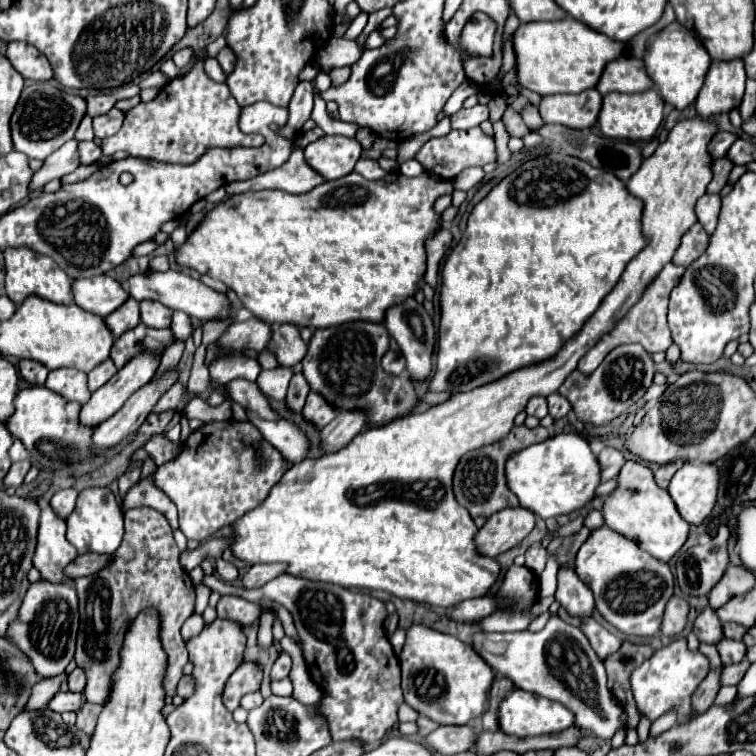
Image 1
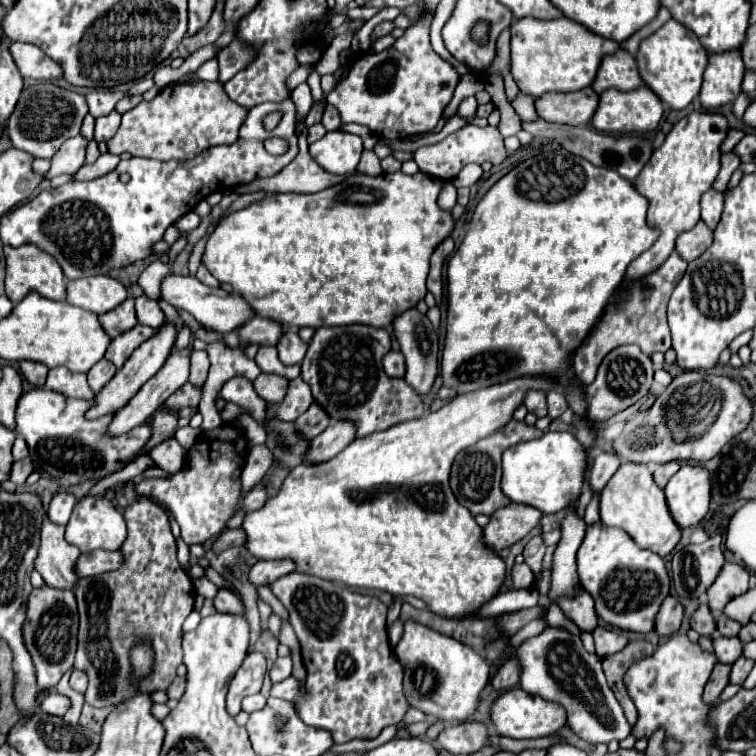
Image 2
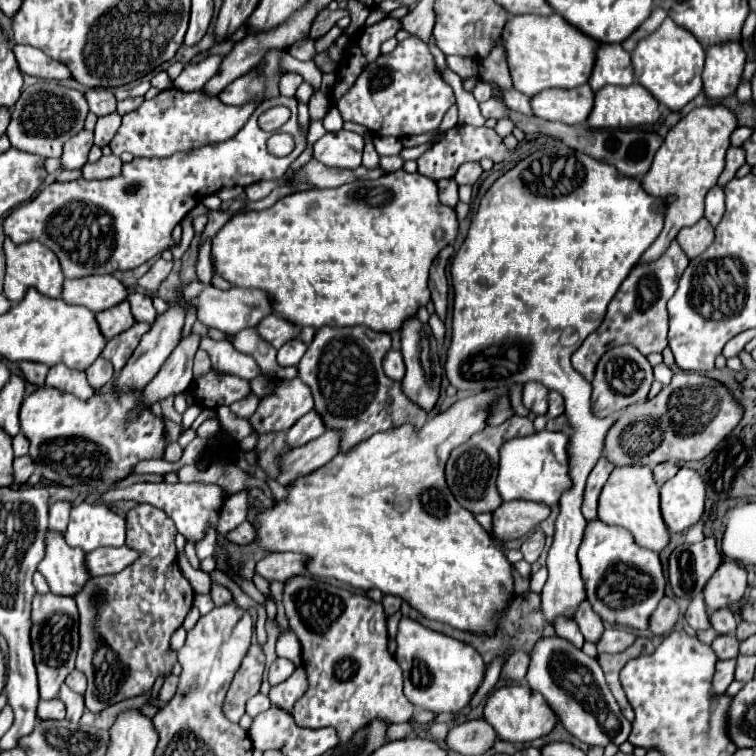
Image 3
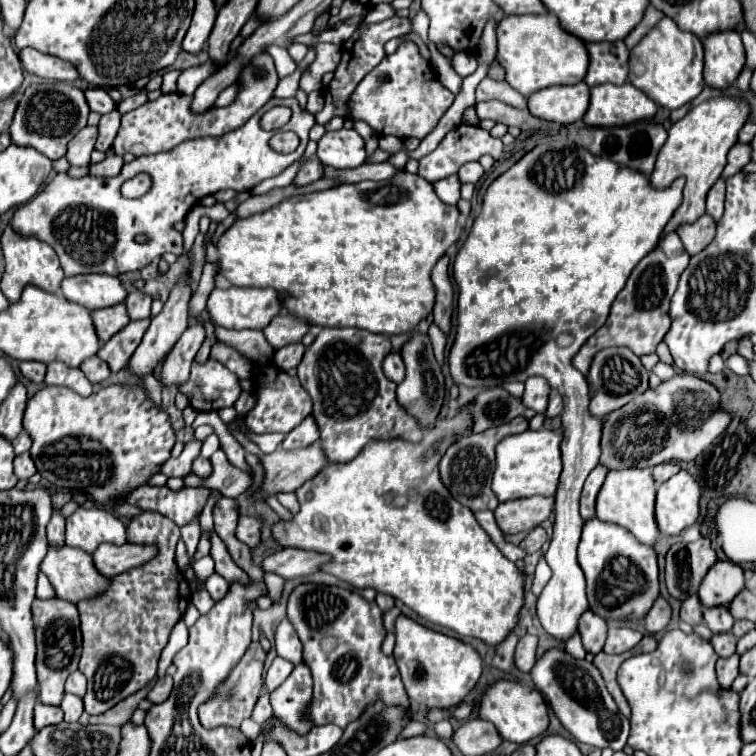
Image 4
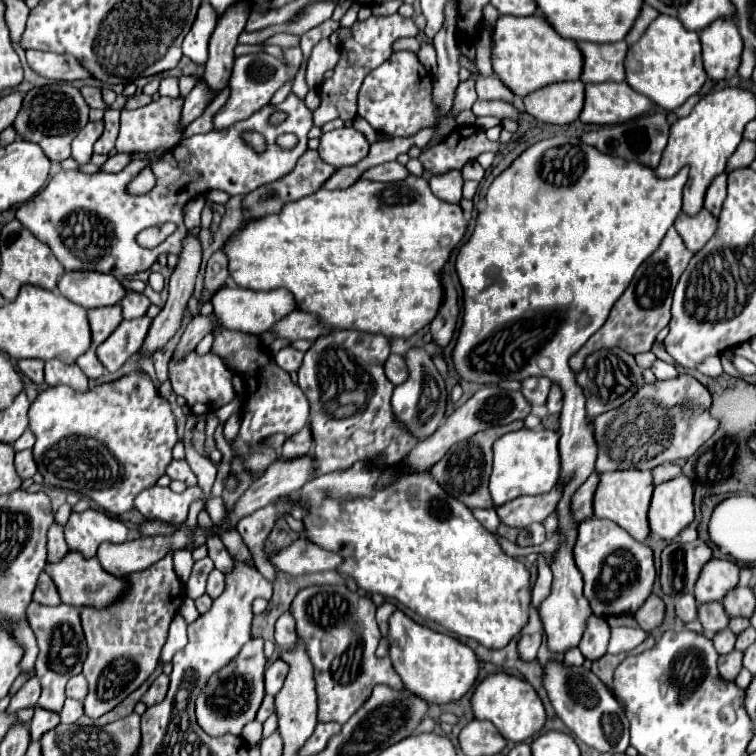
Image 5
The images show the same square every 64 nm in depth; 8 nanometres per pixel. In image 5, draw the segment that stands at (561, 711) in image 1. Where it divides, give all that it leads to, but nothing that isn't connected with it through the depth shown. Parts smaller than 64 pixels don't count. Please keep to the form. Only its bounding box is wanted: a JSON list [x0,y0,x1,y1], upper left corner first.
[472,674,546,742]

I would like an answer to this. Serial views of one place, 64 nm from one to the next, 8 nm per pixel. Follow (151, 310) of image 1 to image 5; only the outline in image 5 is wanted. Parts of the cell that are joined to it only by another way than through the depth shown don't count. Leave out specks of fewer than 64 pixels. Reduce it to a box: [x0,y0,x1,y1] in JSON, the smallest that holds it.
[120,292,150,320]

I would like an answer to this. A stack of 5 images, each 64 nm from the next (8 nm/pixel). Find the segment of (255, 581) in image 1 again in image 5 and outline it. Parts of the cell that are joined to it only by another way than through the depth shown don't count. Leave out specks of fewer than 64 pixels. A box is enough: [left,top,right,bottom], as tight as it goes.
[270,538,342,576]

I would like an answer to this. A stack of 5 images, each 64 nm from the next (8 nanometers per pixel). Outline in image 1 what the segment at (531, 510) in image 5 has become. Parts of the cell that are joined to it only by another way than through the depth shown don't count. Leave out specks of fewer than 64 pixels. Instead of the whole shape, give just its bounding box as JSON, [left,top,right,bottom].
[474,508,536,558]

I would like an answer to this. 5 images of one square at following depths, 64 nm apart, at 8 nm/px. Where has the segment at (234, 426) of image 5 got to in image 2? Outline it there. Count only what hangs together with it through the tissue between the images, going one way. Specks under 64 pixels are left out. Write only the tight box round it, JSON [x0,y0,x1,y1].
[306,420,356,462]

